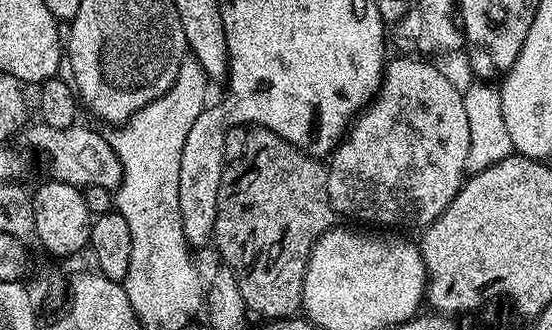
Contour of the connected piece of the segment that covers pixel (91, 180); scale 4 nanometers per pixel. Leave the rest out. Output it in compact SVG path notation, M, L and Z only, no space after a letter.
M42 124L28 125L22 131L21 139L31 150L36 150L47 161L47 170L52 179L64 182L70 186L104 186L114 191L119 181L123 179L121 162L113 152L110 141L103 138L95 130L76 124L69 128L49 128Z

